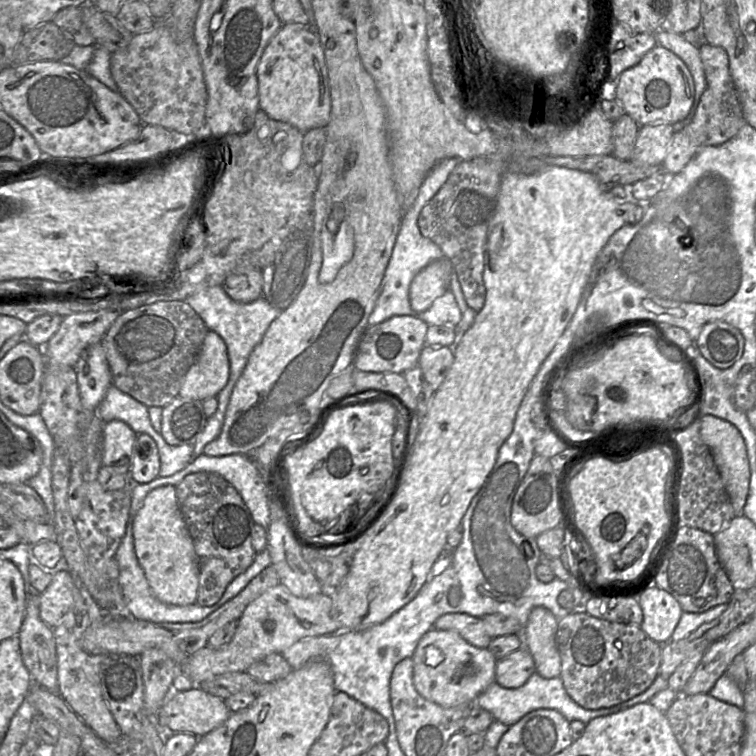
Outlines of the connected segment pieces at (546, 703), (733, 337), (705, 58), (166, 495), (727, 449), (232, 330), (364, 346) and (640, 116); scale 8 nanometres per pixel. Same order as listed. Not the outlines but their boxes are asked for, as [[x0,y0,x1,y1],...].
[[476,671,668,726],[694,320,744,369],[662,43,746,175],[132,486,199,606],[700,415,750,516],[185,286,281,382],[352,315,428,374],[615,45,695,126]]

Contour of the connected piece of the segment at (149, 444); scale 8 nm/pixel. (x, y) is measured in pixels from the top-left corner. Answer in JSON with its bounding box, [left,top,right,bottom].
[130,434,160,483]

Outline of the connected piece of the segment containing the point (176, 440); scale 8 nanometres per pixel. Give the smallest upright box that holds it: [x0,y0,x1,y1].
[161,396,207,446]

